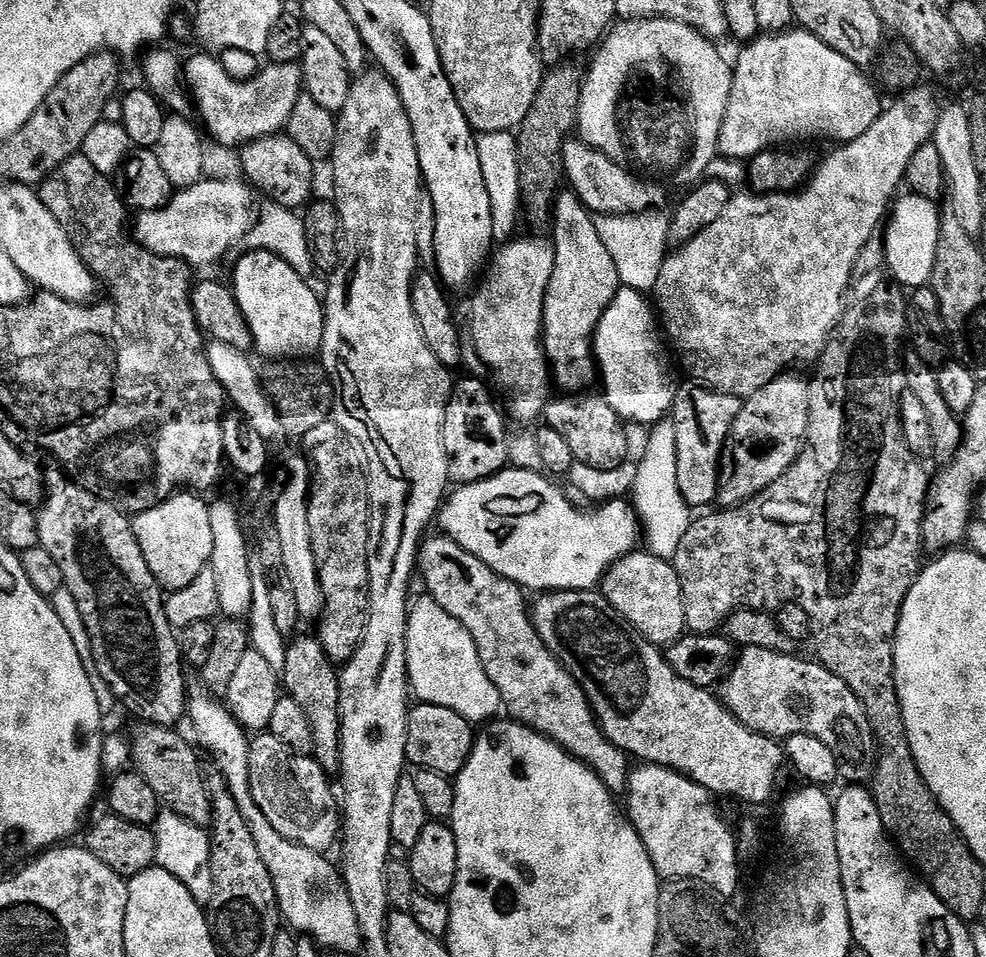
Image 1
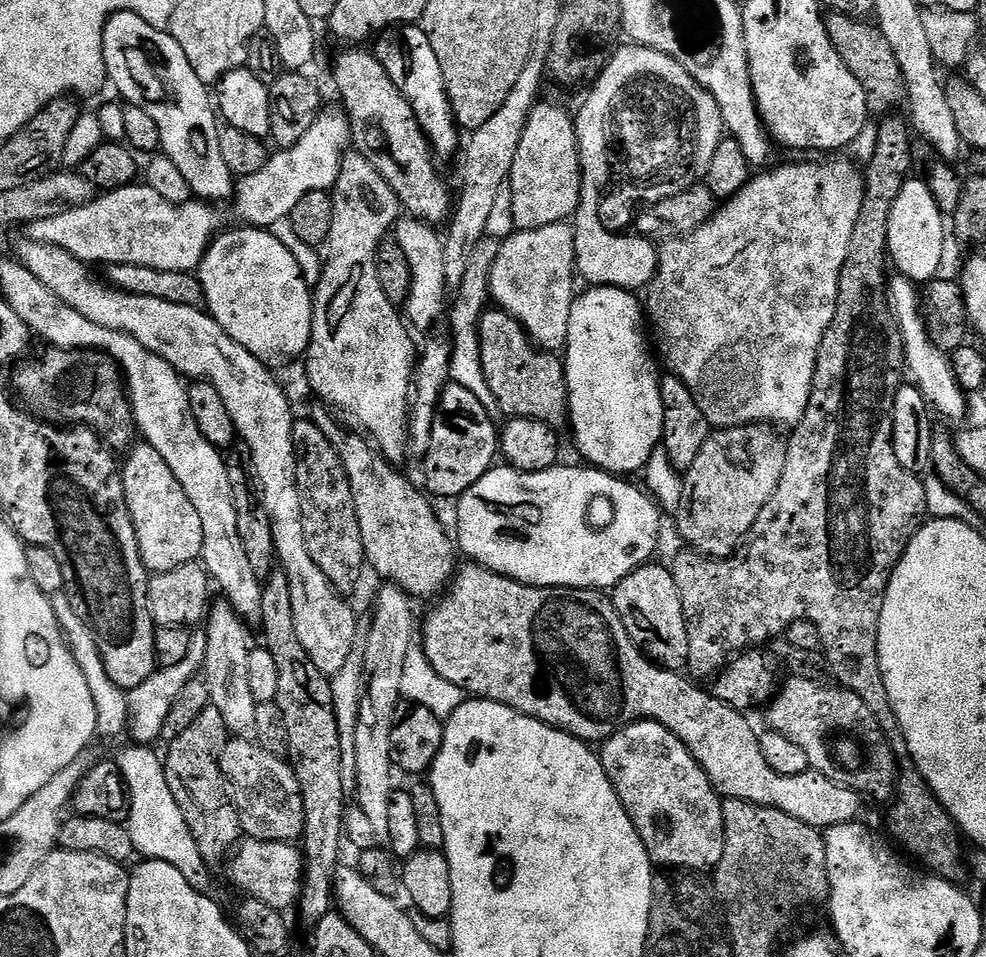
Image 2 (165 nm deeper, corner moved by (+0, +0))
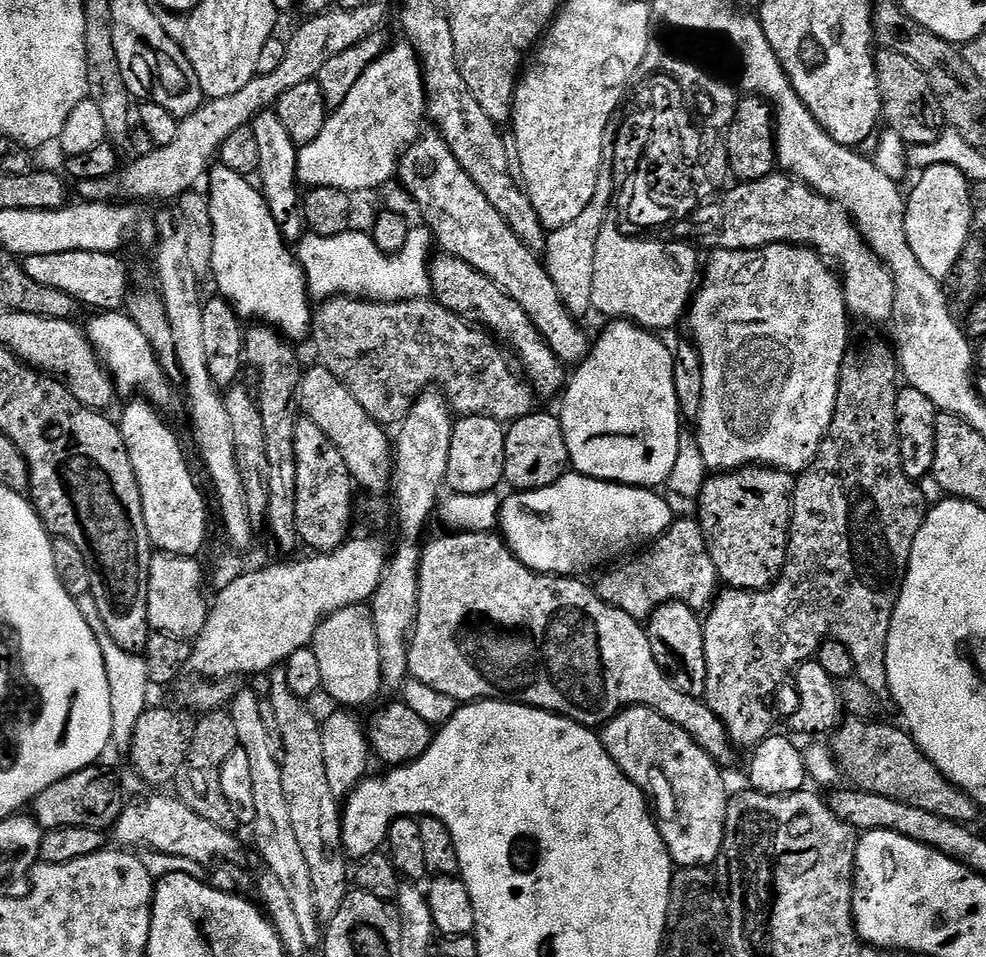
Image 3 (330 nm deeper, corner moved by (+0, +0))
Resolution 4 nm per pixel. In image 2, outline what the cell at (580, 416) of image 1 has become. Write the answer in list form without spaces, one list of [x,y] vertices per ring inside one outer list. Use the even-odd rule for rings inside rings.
[[[499,310],[485,311],[480,320],[480,340],[481,340],[481,360],[482,380],[488,383],[490,391],[496,395],[496,400],[504,404],[508,400],[510,407],[516,411],[515,415],[520,418],[530,420],[542,420],[545,422],[557,422],[565,419],[568,407],[568,377],[564,375],[565,361],[560,360],[559,355],[548,350],[541,350],[532,343],[524,327],[512,316]]]

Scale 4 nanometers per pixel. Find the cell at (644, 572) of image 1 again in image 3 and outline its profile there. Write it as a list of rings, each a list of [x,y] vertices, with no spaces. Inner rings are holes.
[[[672,600],[669,604],[662,604],[647,617],[646,631],[650,650],[654,650],[654,658],[658,666],[663,668],[664,675],[672,681],[675,688],[682,690],[688,696],[703,697],[706,690],[706,654],[704,653],[704,625],[697,609],[679,604],[676,600]]]

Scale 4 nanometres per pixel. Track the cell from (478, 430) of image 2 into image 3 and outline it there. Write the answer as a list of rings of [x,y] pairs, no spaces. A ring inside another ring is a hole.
[[[460,416],[452,426],[450,462],[446,466],[447,487],[457,496],[496,492],[504,478],[505,458],[506,428],[501,421],[489,416]]]

